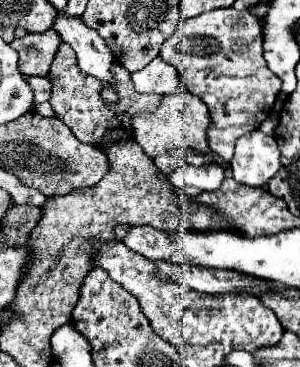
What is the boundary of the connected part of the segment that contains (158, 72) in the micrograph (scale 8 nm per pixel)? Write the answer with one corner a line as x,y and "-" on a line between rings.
159,56
149,62
143,70
131,74
133,86
139,94
171,94
175,92
179,78
171,64
163,62

